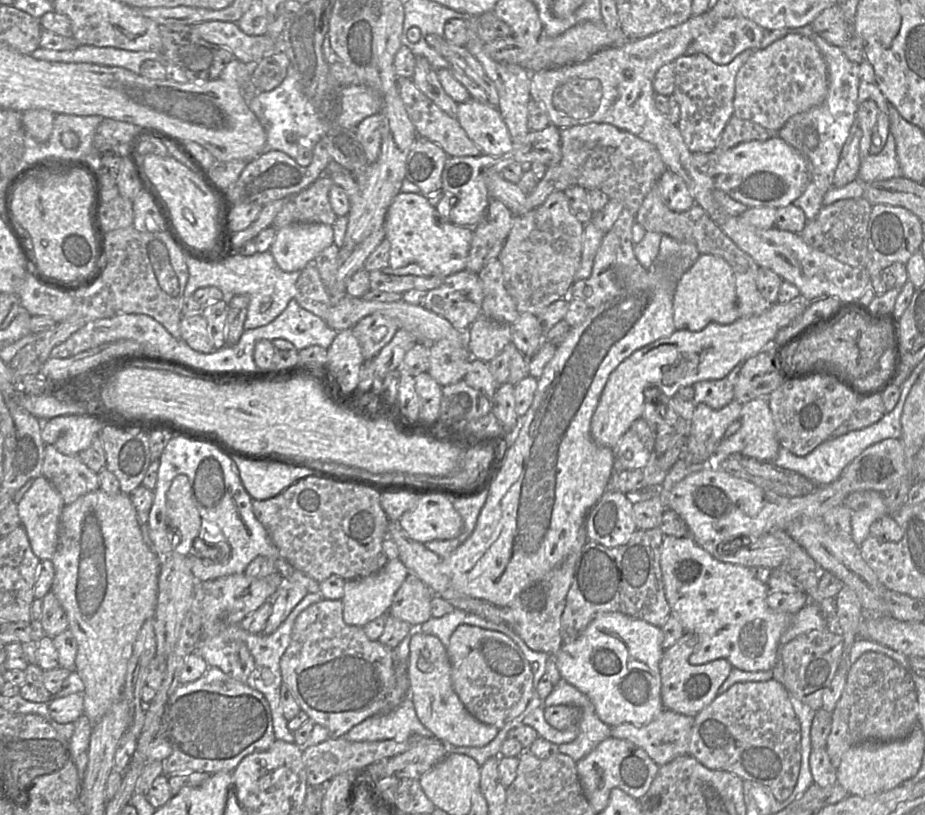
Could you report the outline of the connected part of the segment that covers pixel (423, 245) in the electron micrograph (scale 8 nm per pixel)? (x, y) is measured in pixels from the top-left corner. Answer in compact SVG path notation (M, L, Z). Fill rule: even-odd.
M400 192L387 210L384 228L385 238L391 244L390 268L414 263L422 268L422 274L436 274L442 278L466 270L474 229L443 220L427 196Z

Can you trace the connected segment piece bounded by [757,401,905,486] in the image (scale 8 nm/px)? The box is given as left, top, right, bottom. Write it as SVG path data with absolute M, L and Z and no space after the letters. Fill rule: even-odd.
M899 401L897 407L887 412L874 424L857 431L847 432L836 438L829 438L804 456L797 456L780 445L778 454L773 461L757 461L770 463L782 469L799 473L808 477L816 486L828 485L839 477L846 465L869 446L885 439L900 438L902 432L901 416L904 403L905 401Z

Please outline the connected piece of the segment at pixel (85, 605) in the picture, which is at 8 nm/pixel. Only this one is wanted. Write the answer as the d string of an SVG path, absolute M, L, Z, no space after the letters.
M101 489L80 496L64 506L59 520L58 545L51 559L55 575L51 590L68 620L77 641L74 671L84 683L84 716L95 725L122 697L133 644L145 621L155 612L160 557L145 543L136 510L129 495L108 494Z

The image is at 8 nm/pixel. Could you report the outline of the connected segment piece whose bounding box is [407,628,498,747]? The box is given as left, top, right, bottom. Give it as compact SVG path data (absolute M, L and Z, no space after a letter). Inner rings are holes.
M418 628L413 630L407 674L416 715L436 739L454 746L483 747L496 737L498 729L473 717L455 693L447 649L437 637L424 634Z

